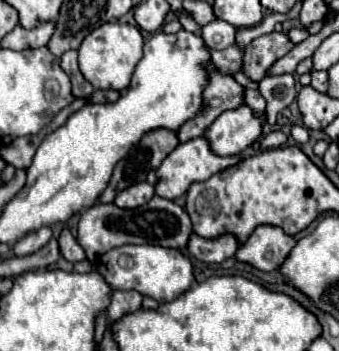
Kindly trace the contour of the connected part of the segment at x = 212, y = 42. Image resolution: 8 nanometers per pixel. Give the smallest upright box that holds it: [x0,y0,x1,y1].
[201,19,237,49]

